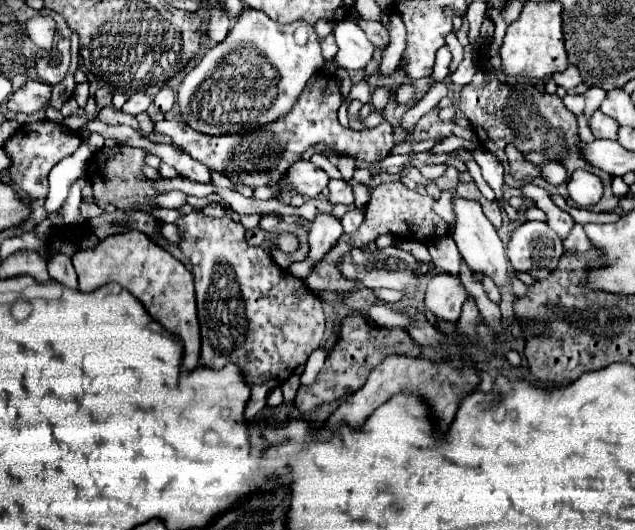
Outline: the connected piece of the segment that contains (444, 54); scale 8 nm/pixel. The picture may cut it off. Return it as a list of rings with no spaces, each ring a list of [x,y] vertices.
[[[446,45],[441,47],[436,53],[433,72],[430,76],[433,82],[443,81],[449,74],[449,65],[452,55]]]

